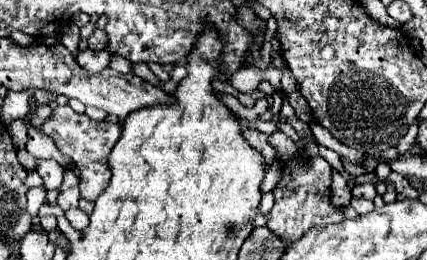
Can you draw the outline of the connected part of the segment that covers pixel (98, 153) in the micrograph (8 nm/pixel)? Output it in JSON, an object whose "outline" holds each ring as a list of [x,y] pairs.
{"outline":[[[57,106],[51,114],[51,118],[41,126],[41,130],[51,136],[57,144],[57,148],[69,156],[75,166],[79,168],[79,188],[81,188],[81,198],[95,202],[97,196],[107,188],[111,172],[107,166],[107,156],[111,152],[111,148],[115,146],[115,142],[121,136],[121,124],[111,124],[107,120],[97,122],[91,120],[87,114],[77,114],[71,110],[71,106]]]}

